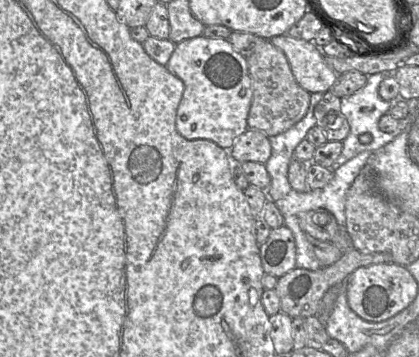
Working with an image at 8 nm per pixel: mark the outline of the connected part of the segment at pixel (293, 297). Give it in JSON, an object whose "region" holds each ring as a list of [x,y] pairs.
{"region":[[[353,248],[348,252],[344,252],[341,259],[336,263],[328,267],[322,267],[320,270],[310,271],[303,268],[295,268],[278,278],[274,289],[280,299],[281,312],[291,318],[316,316],[325,293],[332,286],[345,284],[348,277],[360,267],[381,263],[392,263],[391,255],[388,253],[361,252]]]}

